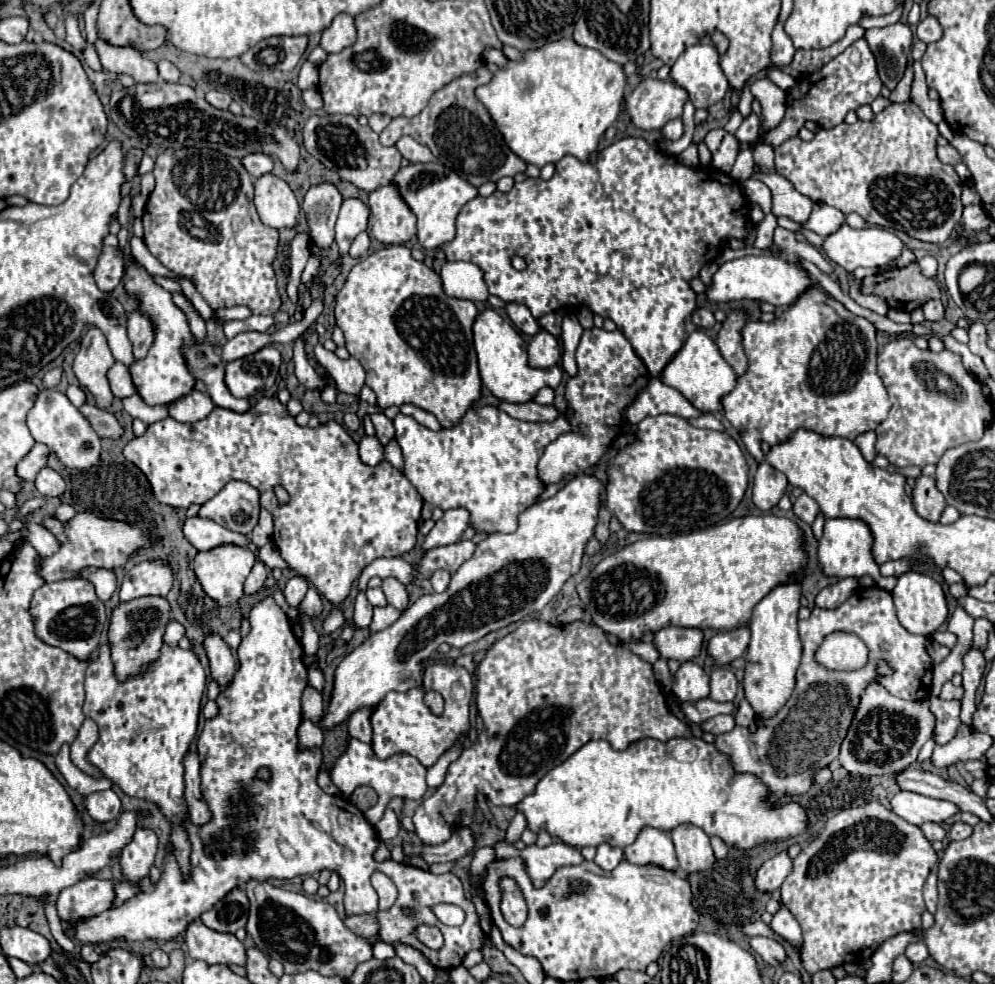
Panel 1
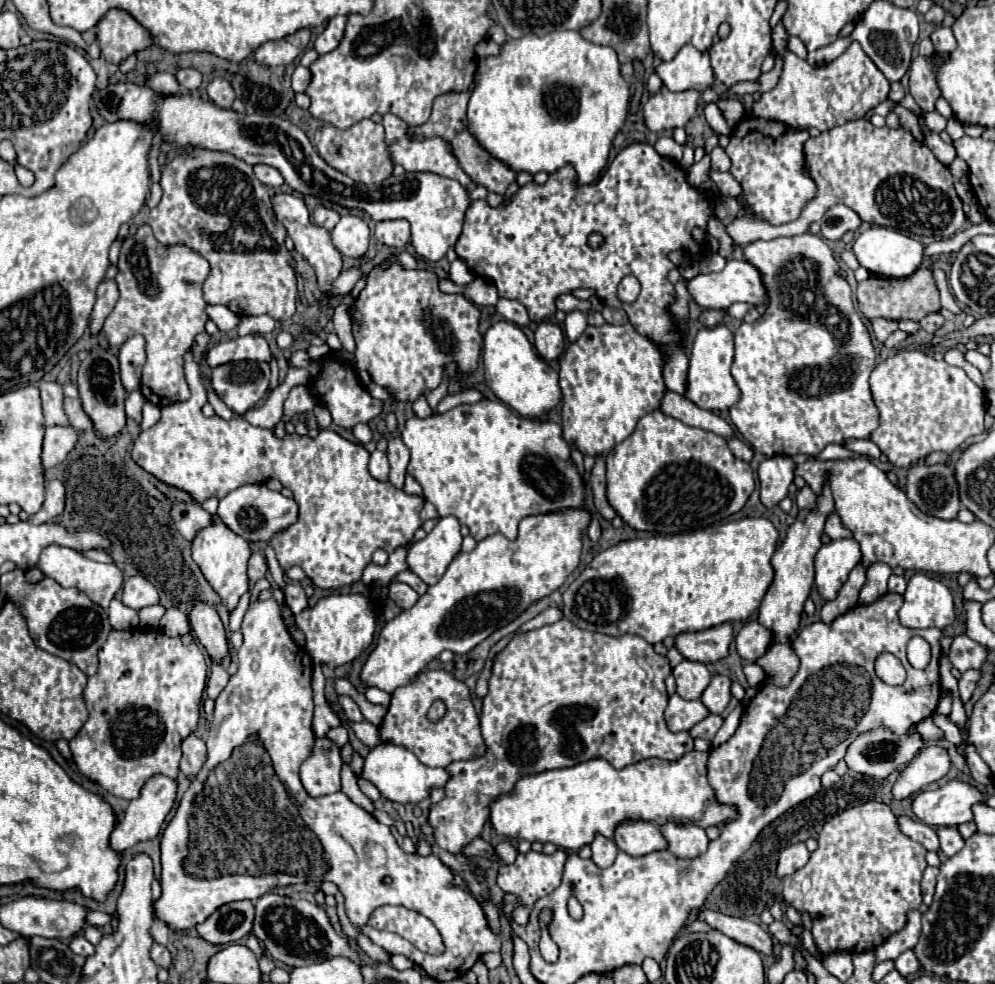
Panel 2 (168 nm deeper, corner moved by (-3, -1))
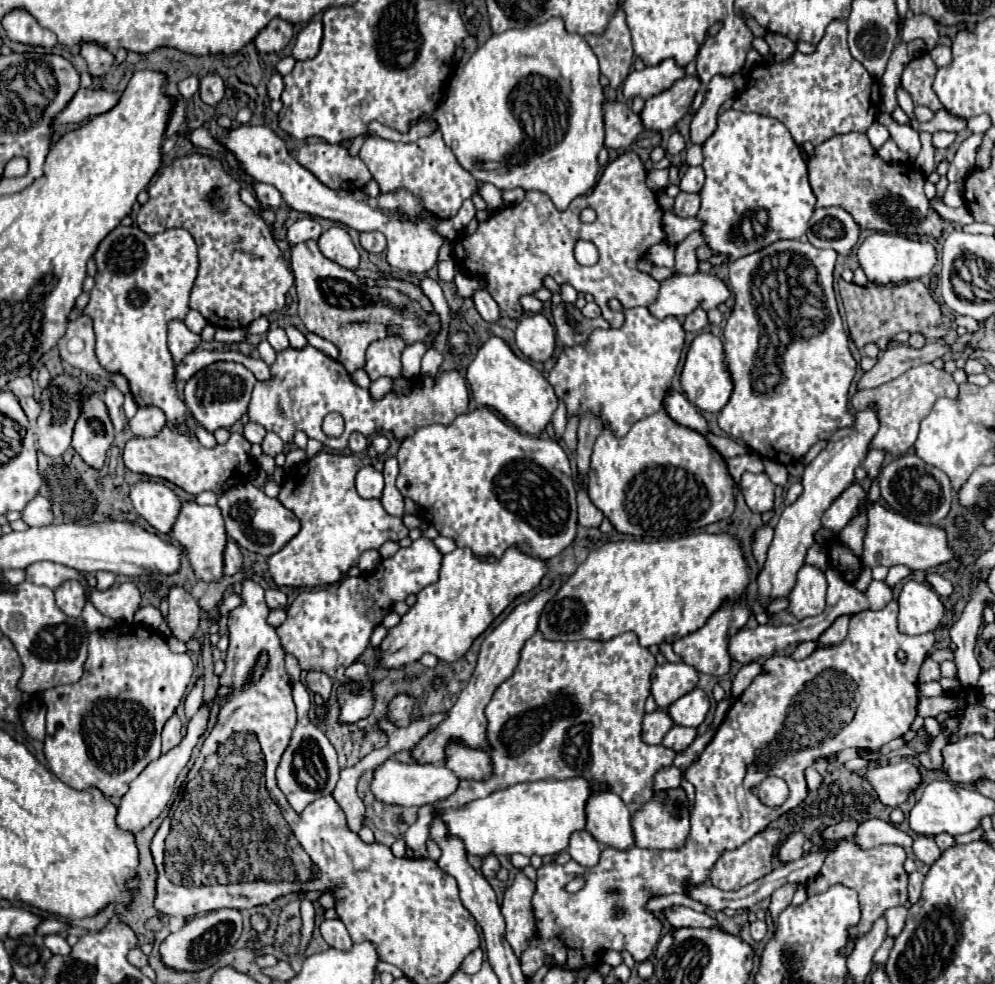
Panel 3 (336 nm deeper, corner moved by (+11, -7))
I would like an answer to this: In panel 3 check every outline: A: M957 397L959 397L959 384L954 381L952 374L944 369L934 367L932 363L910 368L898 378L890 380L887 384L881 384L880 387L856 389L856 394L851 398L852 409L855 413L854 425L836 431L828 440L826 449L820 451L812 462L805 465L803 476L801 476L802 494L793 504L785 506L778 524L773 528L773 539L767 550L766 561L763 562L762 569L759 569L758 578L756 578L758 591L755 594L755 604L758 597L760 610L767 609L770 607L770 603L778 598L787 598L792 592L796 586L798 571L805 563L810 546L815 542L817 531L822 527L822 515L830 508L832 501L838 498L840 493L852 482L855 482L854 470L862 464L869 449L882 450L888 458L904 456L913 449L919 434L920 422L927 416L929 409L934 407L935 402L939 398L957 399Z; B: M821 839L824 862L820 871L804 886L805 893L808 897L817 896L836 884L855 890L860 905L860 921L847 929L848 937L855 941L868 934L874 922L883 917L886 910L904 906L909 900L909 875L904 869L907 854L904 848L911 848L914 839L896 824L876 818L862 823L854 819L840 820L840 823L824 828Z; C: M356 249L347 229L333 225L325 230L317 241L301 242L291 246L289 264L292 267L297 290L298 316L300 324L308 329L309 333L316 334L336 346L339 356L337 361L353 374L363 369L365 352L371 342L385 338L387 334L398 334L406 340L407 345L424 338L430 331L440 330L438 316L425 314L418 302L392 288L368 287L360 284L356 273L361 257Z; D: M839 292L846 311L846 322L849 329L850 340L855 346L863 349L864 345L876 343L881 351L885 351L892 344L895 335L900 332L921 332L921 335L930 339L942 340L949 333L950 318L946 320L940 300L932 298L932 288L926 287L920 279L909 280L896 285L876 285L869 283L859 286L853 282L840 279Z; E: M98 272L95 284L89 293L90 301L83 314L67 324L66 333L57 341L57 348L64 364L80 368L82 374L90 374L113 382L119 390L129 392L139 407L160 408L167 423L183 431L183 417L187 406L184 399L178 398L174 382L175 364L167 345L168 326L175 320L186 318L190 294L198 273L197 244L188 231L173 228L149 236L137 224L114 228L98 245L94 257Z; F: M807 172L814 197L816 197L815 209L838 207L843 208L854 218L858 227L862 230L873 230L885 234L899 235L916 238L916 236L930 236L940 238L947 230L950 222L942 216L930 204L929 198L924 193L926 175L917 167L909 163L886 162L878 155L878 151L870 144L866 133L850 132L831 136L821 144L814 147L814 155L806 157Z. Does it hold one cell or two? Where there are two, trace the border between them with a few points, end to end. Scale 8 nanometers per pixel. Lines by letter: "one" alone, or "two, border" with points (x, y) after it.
A: two, border (854, 412), (871, 408), (877, 418), (877, 430), (869, 442), (869, 448)
B: two, border (860, 822), (856, 829), (855, 841), (862, 847), (869, 848), (889, 843), (903, 848)
C: two, border (317, 241), (318, 248), (329, 259), (355, 272)
D: one
E: two, border (84, 313), (91, 317), (98, 363), (107, 371), (119, 373), (128, 382), (130, 391)
F: one

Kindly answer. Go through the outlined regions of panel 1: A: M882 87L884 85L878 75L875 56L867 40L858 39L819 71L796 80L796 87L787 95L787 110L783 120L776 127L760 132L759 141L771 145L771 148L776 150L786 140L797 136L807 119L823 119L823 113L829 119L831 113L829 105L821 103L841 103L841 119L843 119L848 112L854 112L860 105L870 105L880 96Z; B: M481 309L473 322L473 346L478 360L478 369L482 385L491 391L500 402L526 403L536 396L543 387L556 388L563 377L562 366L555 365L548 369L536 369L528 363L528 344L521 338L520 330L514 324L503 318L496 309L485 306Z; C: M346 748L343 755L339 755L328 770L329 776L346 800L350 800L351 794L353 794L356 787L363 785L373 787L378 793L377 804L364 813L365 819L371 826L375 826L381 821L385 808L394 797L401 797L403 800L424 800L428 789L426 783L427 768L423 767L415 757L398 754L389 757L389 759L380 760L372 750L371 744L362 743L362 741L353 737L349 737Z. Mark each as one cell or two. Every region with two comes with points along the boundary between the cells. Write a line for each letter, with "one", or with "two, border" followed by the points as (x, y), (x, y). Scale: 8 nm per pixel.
A: one
B: one
C: one

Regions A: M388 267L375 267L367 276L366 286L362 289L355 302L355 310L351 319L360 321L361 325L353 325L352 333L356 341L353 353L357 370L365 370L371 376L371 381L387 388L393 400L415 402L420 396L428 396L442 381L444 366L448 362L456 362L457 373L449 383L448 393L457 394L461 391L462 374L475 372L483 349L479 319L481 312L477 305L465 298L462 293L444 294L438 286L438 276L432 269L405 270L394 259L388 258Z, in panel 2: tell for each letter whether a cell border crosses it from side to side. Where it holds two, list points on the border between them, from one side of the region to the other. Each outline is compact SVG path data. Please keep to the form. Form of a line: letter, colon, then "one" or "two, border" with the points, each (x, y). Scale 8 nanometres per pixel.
A: one

